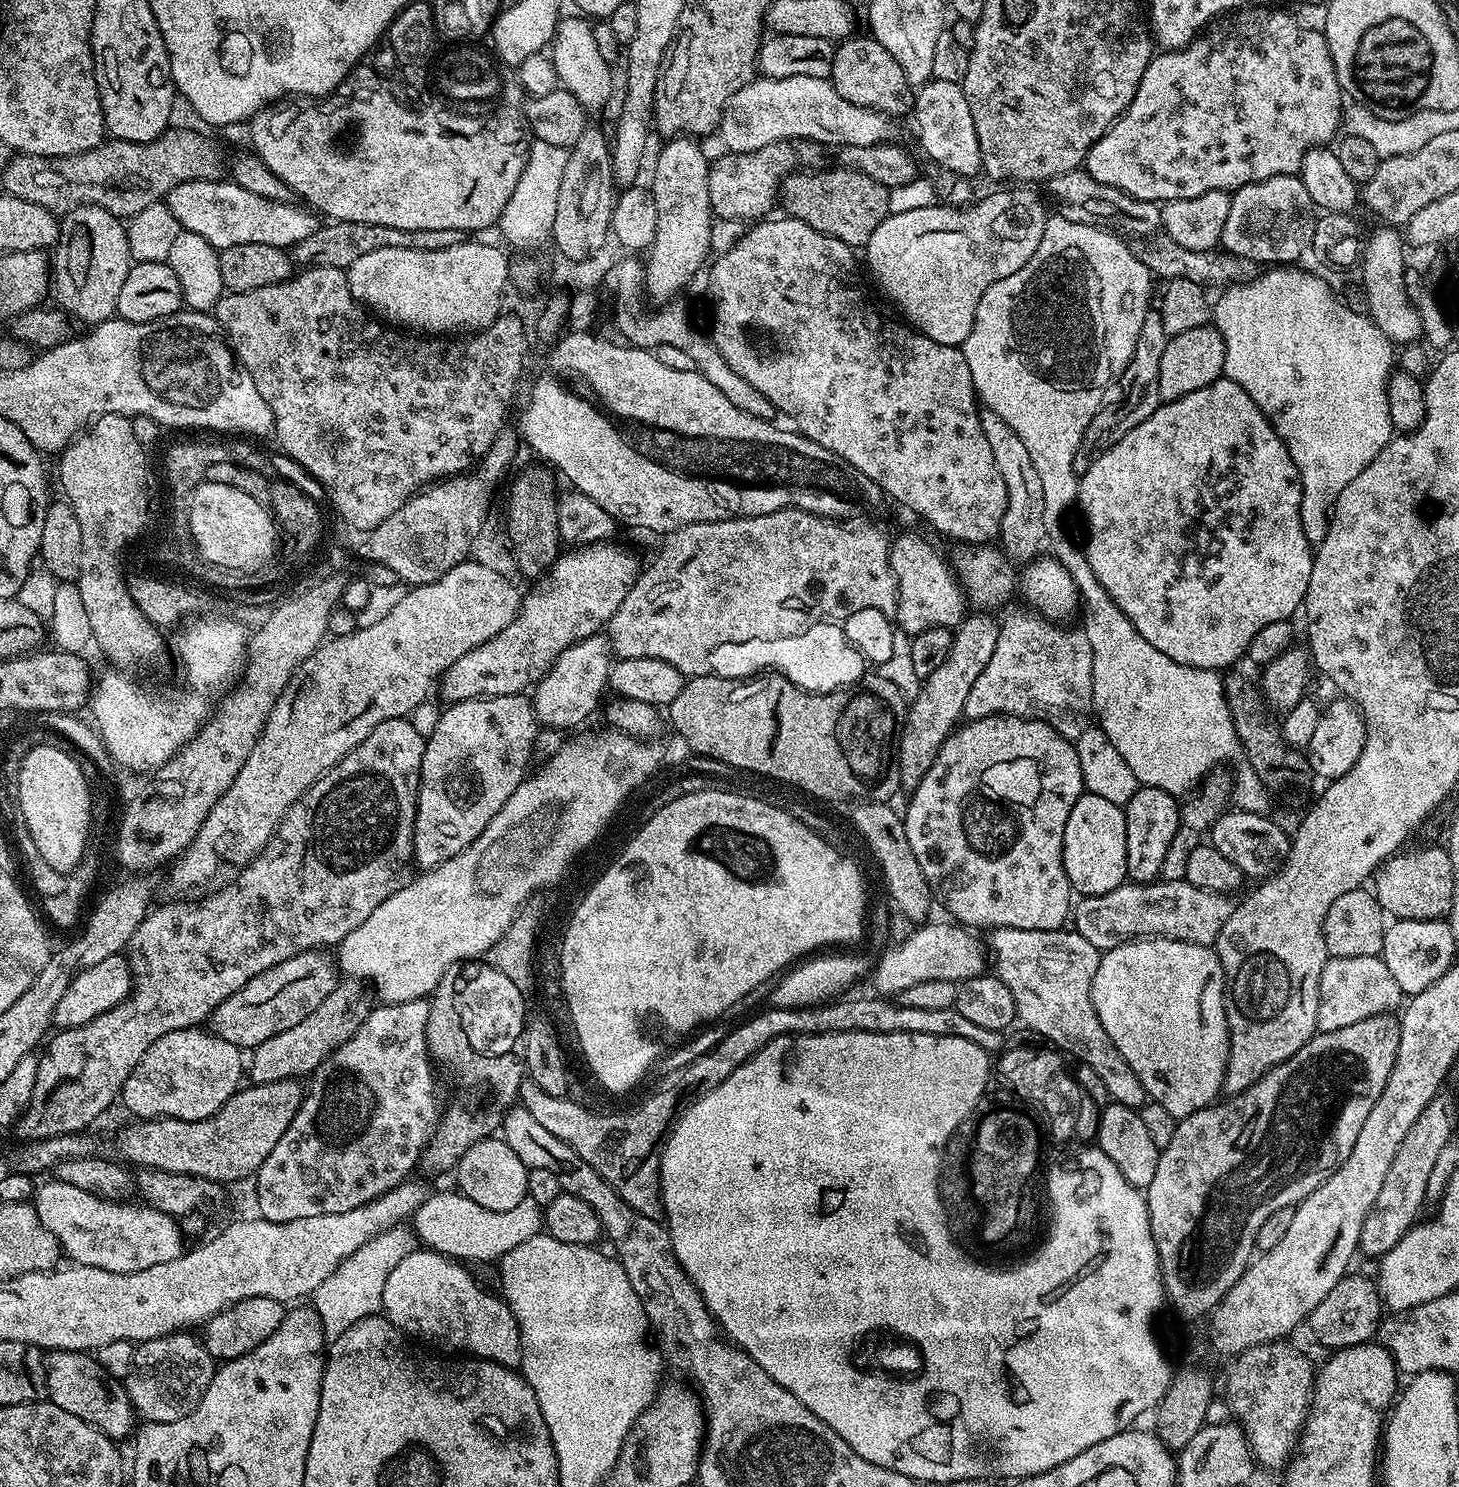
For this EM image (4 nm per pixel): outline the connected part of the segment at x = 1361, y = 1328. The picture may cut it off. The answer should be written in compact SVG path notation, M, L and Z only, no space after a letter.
M1346 1274L1337 1286L1315 1307L1308 1319L1315 1338L1328 1350L1339 1350L1350 1346L1367 1344L1375 1337L1376 1328L1382 1319L1380 1293L1375 1283L1364 1276Z

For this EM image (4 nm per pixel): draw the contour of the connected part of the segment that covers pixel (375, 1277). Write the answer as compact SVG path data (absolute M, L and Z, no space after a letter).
M397 1226L385 1232L379 1232L373 1240L366 1242L366 1246L354 1250L354 1254L350 1254L348 1260L340 1263L338 1270L334 1270L334 1274L330 1274L330 1278L326 1278L326 1282L322 1282L322 1286L318 1286L318 1290L313 1292L310 1297L324 1327L325 1341L336 1340L342 1334L346 1334L346 1330L350 1330L350 1326L354 1326L354 1322L367 1316L375 1316L383 1309L386 1278L390 1278L390 1270L394 1270L394 1266L398 1266L398 1262L402 1262L402 1258L406 1258L406 1254L417 1251L417 1248L418 1241L411 1227Z

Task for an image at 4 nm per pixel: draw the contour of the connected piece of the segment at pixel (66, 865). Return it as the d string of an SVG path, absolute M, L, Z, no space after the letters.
M34 746L21 762L14 796L20 799L19 819L29 830L46 866L65 874L74 871L92 832L90 790L74 759L52 746Z

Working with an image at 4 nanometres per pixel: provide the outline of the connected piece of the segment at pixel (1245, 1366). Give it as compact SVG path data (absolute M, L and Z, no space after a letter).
M1292 1342L1259 1344L1231 1361L1226 1399L1235 1423L1248 1439L1251 1459L1264 1468L1283 1469L1292 1459L1312 1406L1314 1364Z

